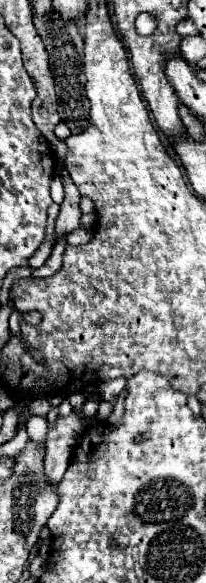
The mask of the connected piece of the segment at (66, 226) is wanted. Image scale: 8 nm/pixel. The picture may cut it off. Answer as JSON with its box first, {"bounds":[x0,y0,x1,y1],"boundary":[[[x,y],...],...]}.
{"bounds":[53,180,81,246],"boundary":[[[63,180],[63,186],[65,186],[65,198],[61,202],[61,212],[55,220],[55,240],[53,240],[53,246],[65,238],[67,234],[71,234],[73,230],[77,230],[81,224],[79,224],[79,218],[81,218],[81,210],[79,210],[79,190],[77,186],[73,184],[73,180]]]}

